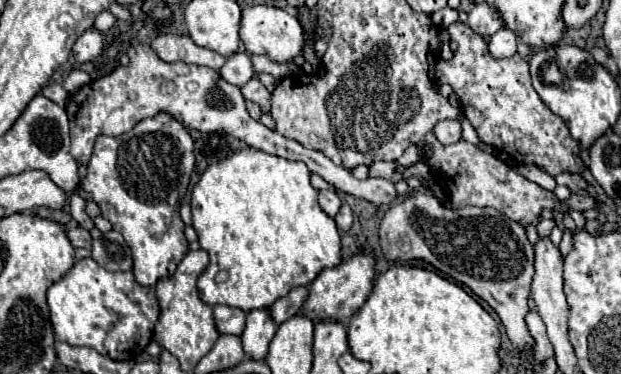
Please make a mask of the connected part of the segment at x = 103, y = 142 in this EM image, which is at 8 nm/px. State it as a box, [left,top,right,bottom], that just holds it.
[77,113,195,287]

